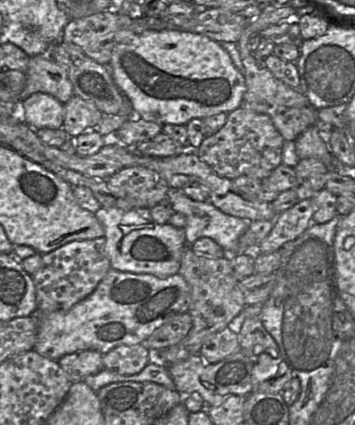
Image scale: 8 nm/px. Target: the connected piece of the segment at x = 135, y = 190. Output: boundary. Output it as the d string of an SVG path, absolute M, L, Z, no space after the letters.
M142 166L124 167L107 178L111 190L130 201L134 208L150 209L167 198L169 186L155 171Z

